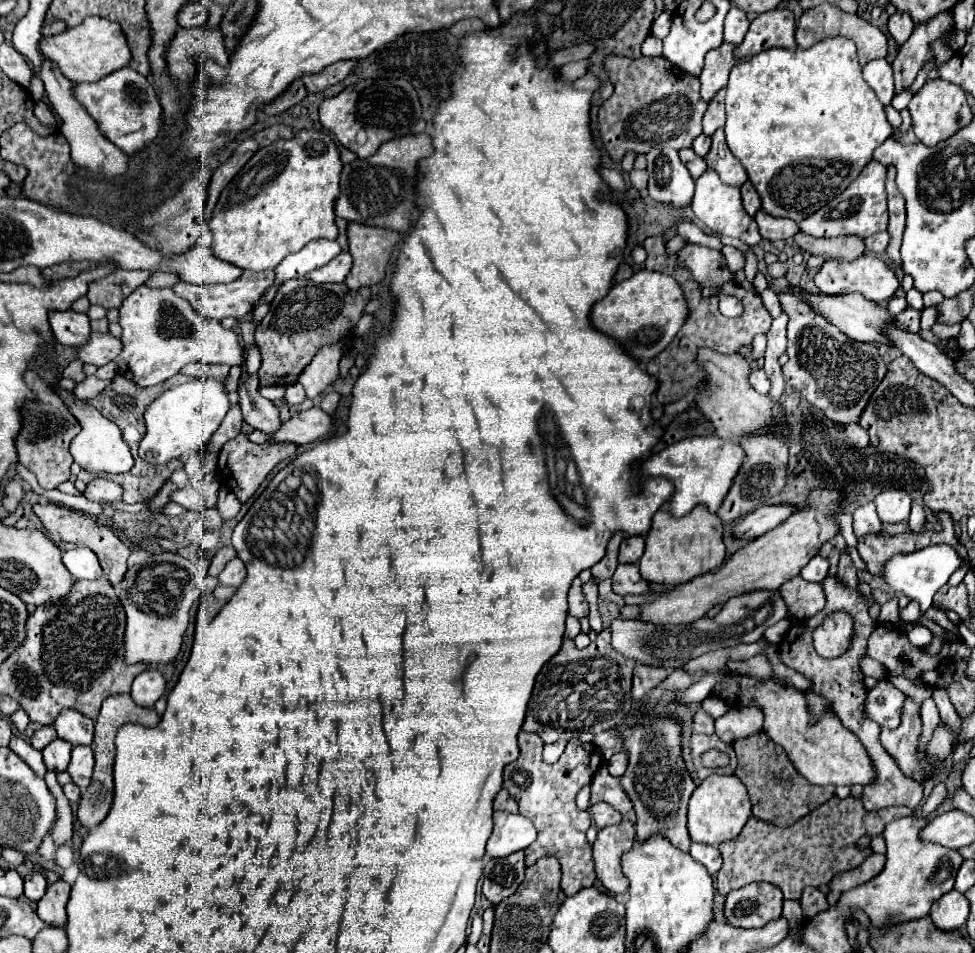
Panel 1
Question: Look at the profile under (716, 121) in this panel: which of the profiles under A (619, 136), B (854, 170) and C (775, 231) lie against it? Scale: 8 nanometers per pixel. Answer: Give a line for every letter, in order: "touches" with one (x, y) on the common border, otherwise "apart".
A: touches (702, 117)
B: touches (724, 107)
C: apart

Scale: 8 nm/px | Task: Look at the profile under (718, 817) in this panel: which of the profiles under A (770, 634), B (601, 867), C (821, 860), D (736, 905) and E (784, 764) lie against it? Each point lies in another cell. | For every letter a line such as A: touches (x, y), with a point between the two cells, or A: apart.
A: apart
B: apart
C: touches (737, 835)
D: apart
E: touches (746, 791)

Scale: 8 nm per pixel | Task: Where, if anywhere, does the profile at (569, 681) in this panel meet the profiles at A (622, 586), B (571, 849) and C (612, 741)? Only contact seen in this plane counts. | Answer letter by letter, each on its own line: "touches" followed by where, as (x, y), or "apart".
A: apart
B: touches (535, 734)
C: touches (605, 730)

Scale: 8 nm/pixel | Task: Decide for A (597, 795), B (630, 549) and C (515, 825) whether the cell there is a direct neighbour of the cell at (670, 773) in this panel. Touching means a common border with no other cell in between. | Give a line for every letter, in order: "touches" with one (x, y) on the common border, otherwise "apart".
A: touches (629, 799)
B: apart
C: apart

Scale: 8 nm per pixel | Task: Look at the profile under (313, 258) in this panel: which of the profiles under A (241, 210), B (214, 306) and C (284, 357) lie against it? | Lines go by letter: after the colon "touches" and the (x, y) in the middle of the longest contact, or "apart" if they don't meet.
A: touches (303, 247)
B: touches (273, 277)
C: touches (291, 278)

